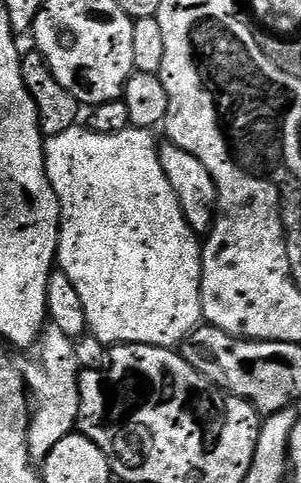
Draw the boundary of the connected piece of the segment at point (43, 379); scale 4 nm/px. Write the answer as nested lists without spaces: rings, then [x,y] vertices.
[[[45,326],[39,340],[40,372],[36,375],[36,387],[46,402],[41,405],[40,412],[28,423],[28,452],[33,460],[42,461],[48,450],[54,449],[62,437],[73,434],[77,430],[78,409],[80,408],[80,373],[82,368],[76,356],[76,343],[62,329]]]

